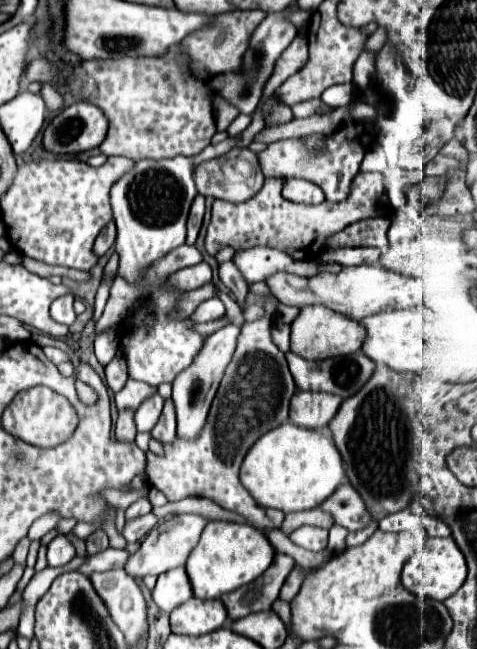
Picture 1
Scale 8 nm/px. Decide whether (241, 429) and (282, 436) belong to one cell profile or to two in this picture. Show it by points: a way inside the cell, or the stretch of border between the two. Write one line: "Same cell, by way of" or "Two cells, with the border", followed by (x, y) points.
Two cells, with the border (244, 485), (240, 482), (239, 471), (248, 450), (256, 443), (256, 440), (260, 439), (260, 436), (288, 420)

